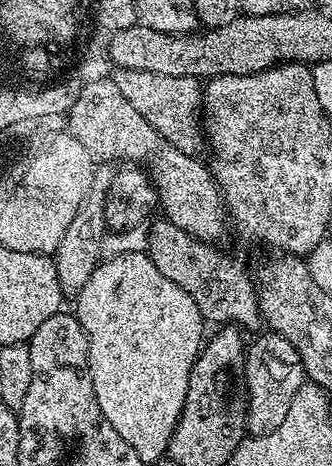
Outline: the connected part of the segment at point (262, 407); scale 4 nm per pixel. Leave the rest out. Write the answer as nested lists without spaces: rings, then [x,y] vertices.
[[[270,329],[264,330],[264,335],[259,335],[255,340],[250,340],[247,348],[247,435],[268,435],[273,433],[273,429],[279,428],[284,423],[286,415],[291,408],[293,397],[297,397],[297,389],[301,389],[301,385],[305,382],[303,374],[303,366],[301,365],[301,357],[297,357],[297,349],[293,349],[293,345],[289,345],[289,341],[285,341],[283,335],[278,335],[275,331]]]

